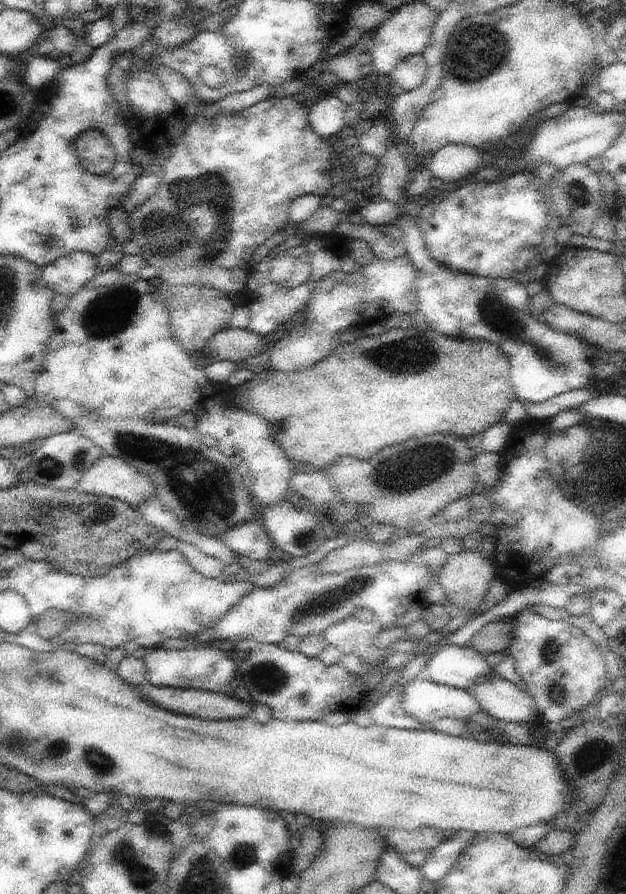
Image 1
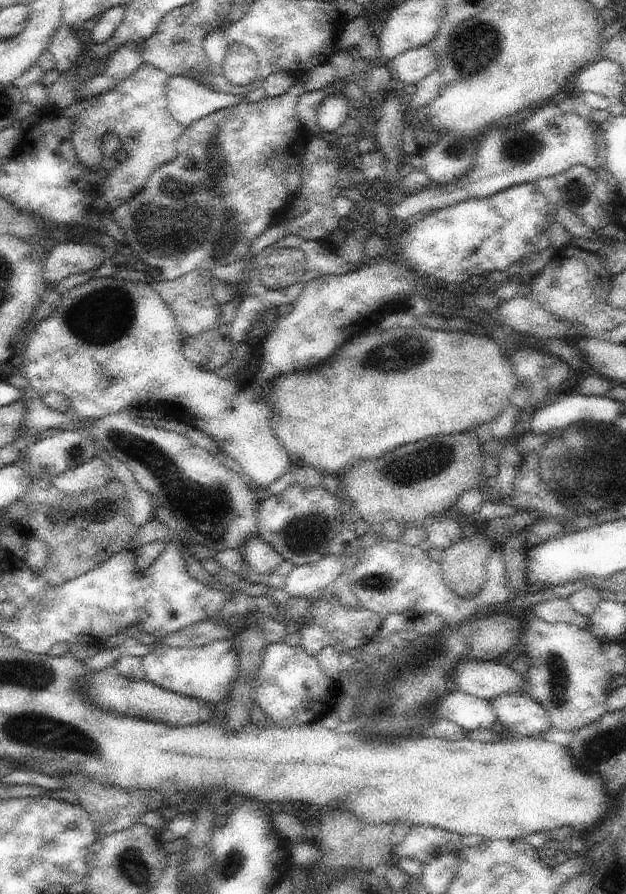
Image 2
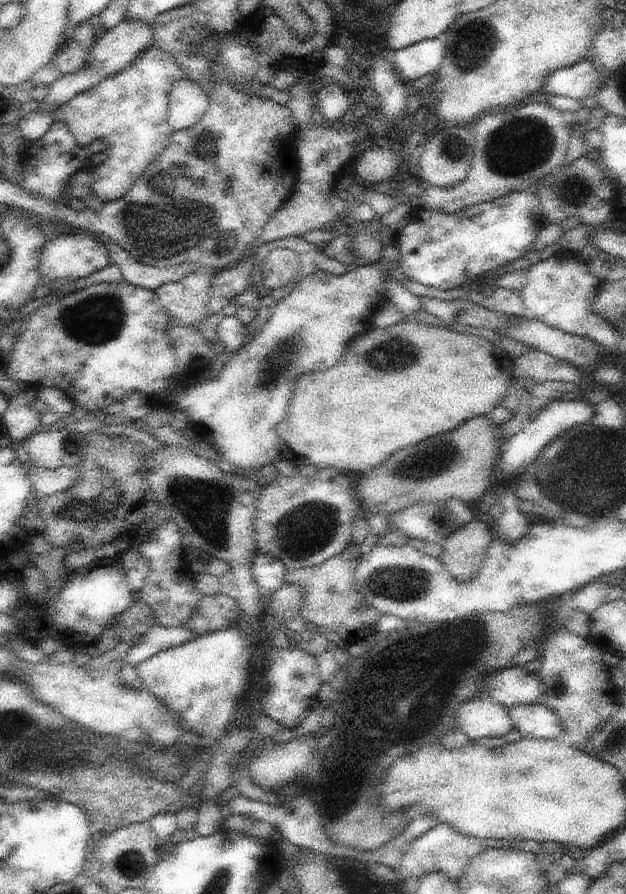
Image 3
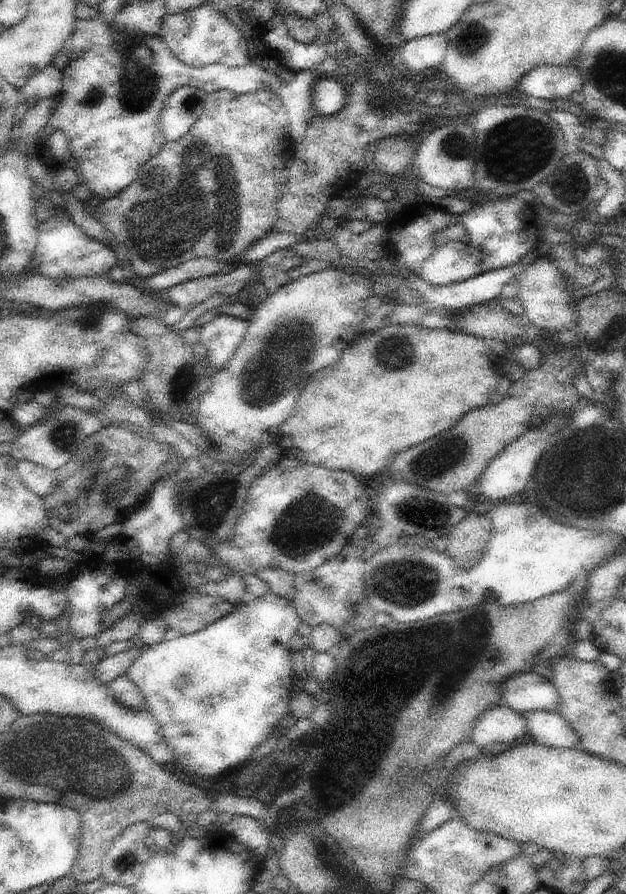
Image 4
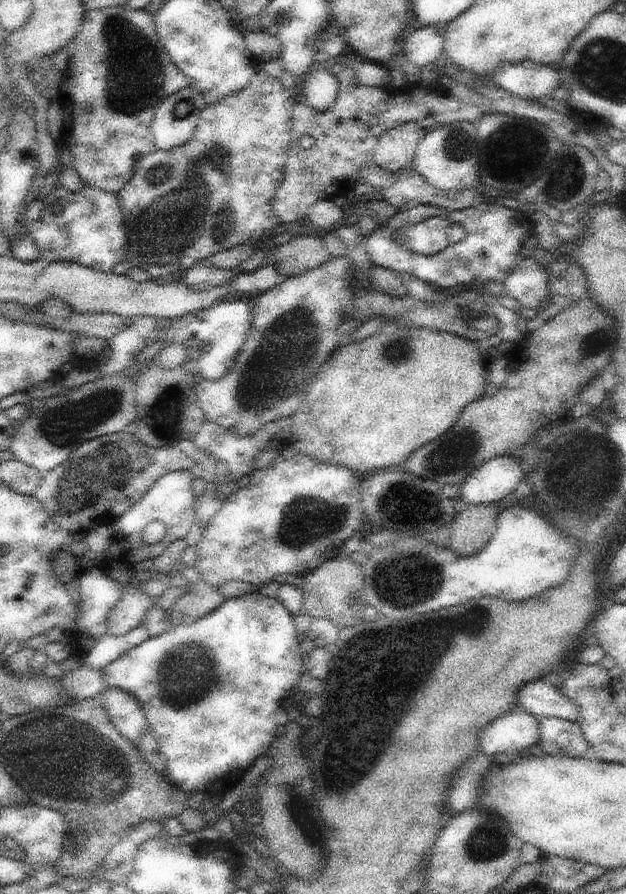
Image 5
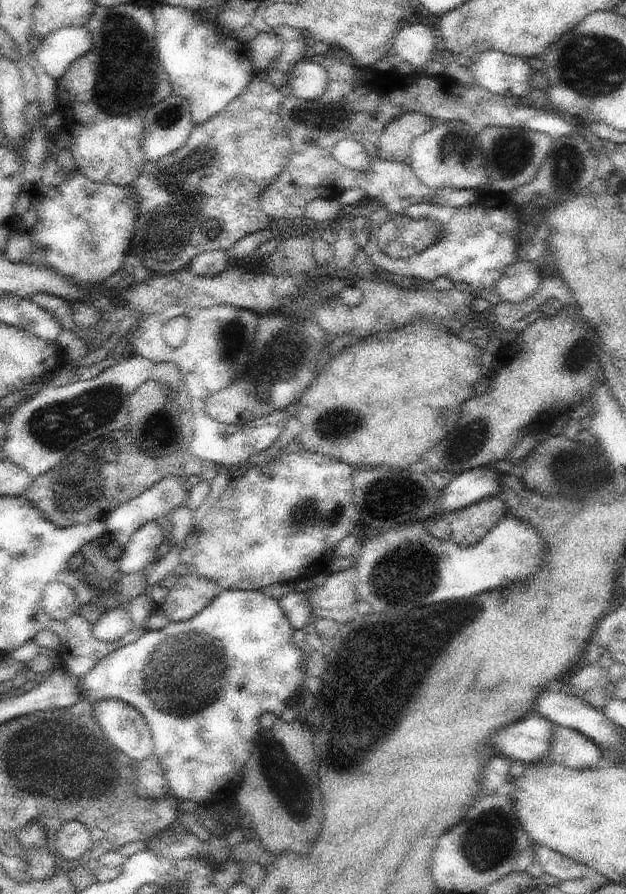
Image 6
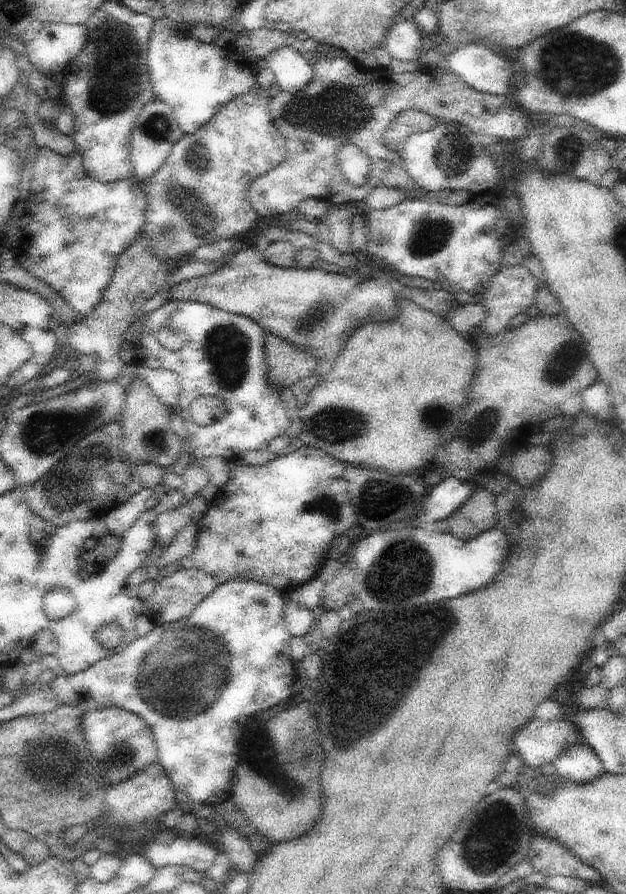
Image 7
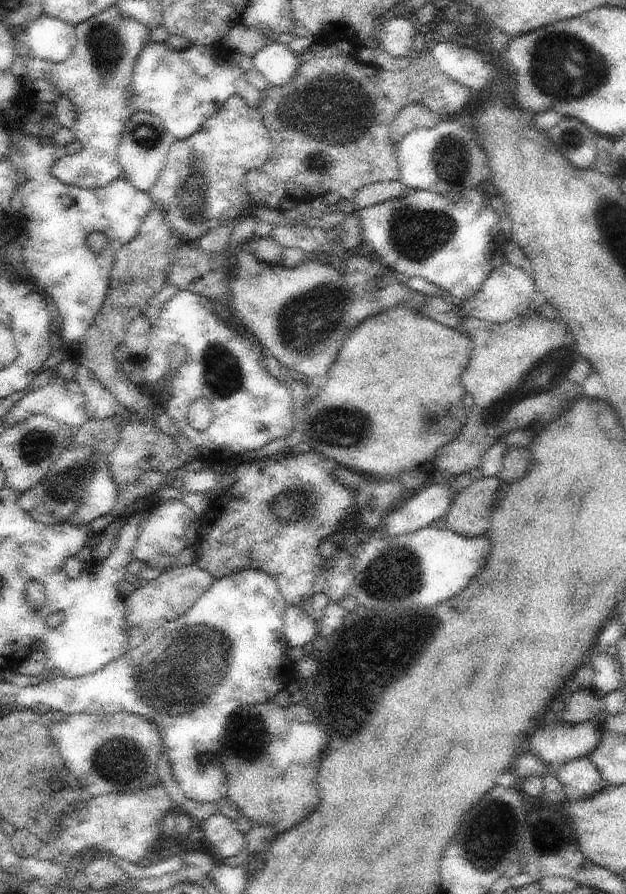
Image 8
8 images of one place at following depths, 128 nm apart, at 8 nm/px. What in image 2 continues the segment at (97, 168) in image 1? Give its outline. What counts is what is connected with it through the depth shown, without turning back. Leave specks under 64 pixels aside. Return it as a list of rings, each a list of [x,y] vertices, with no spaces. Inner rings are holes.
[[[144,62],[129,78],[116,82],[116,87],[106,92],[106,94],[94,96],[93,99],[82,99],[80,102],[70,104],[64,110],[55,109],[53,111],[68,119],[73,125],[73,148],[78,159],[89,169],[96,170],[103,161],[101,152],[102,138],[111,132],[120,137],[121,150],[128,155],[126,162],[118,162],[117,166],[103,178],[99,186],[101,203],[107,205],[110,210],[121,206],[124,202],[129,202],[137,191],[146,186],[154,170],[174,159],[177,154],[176,144],[178,138],[182,137],[186,127],[179,124],[168,109],[167,89],[171,78],[160,68]]]

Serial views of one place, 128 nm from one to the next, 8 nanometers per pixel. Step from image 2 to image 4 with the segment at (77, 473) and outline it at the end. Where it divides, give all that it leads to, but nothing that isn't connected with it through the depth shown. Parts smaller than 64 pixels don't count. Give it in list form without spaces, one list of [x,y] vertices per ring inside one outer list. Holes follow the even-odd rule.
[[[28,460],[18,461],[18,474],[24,480],[24,486],[28,486],[28,490],[38,494],[38,496],[46,496],[52,494],[58,486],[58,474],[56,470],[46,468]]]

